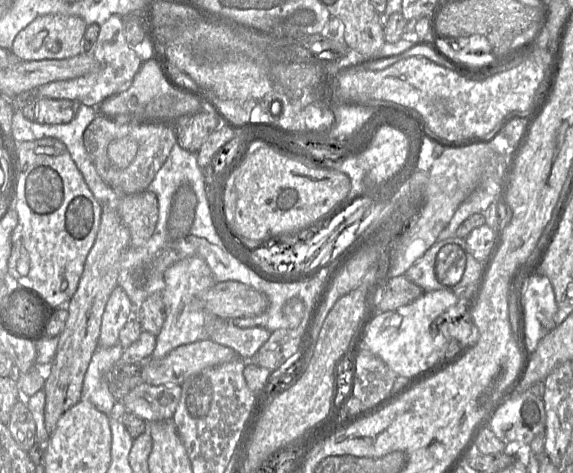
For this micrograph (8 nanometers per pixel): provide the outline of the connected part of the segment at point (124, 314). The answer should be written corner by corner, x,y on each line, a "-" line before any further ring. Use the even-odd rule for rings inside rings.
116,286
104,309
98,345
100,347
119,345
119,333
133,313
134,308
129,297
121,287

